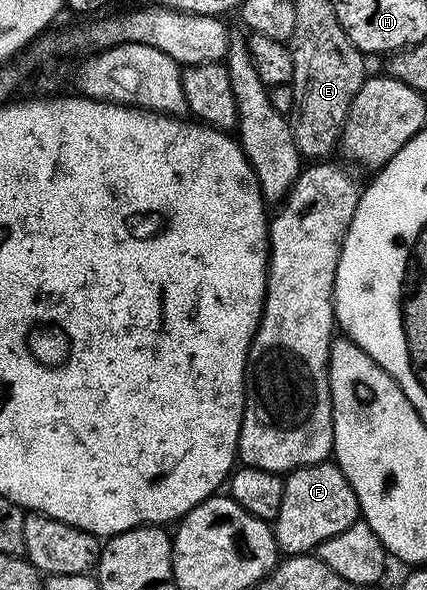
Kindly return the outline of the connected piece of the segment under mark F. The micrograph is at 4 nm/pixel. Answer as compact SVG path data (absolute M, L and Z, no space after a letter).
M326 460L314 466L291 470L284 479L283 505L279 507L276 522L272 523L277 548L282 555L316 551L323 540L331 540L331 536L347 532L347 528L359 520L357 497L336 461Z

